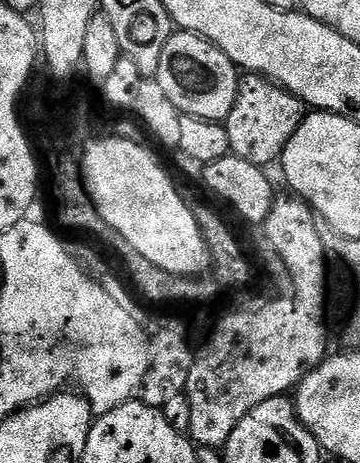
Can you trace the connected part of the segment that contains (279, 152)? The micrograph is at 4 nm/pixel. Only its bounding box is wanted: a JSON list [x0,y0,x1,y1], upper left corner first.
[226,76,305,167]

